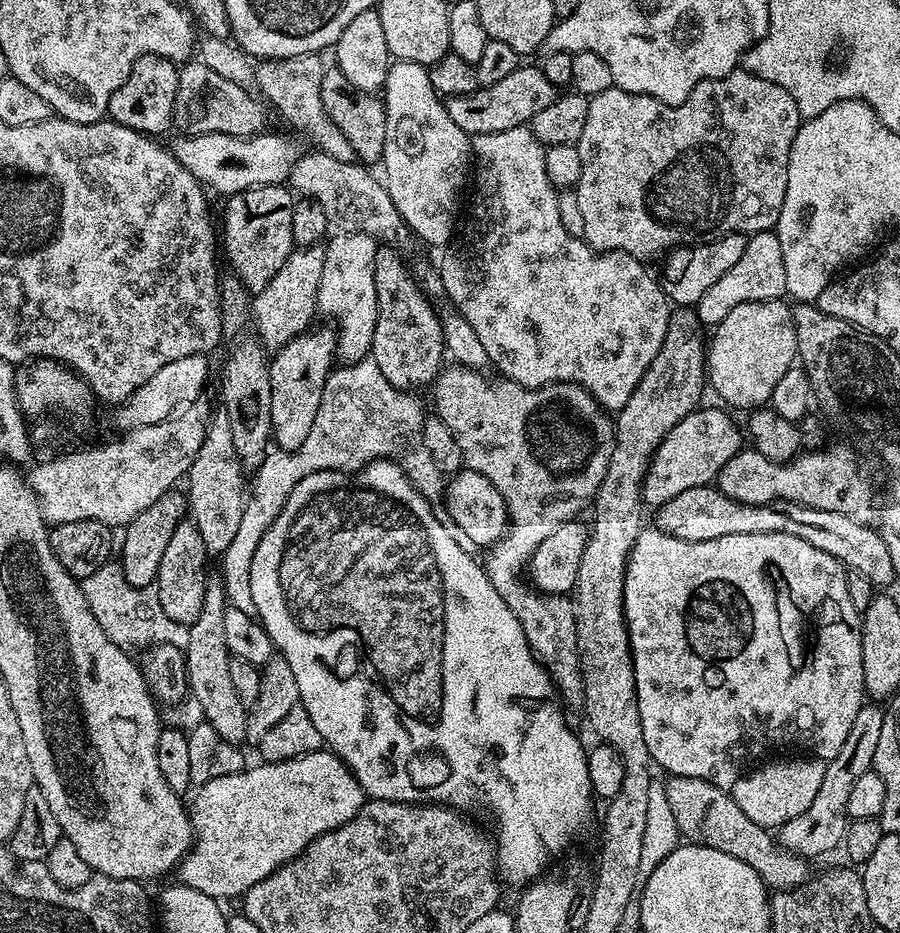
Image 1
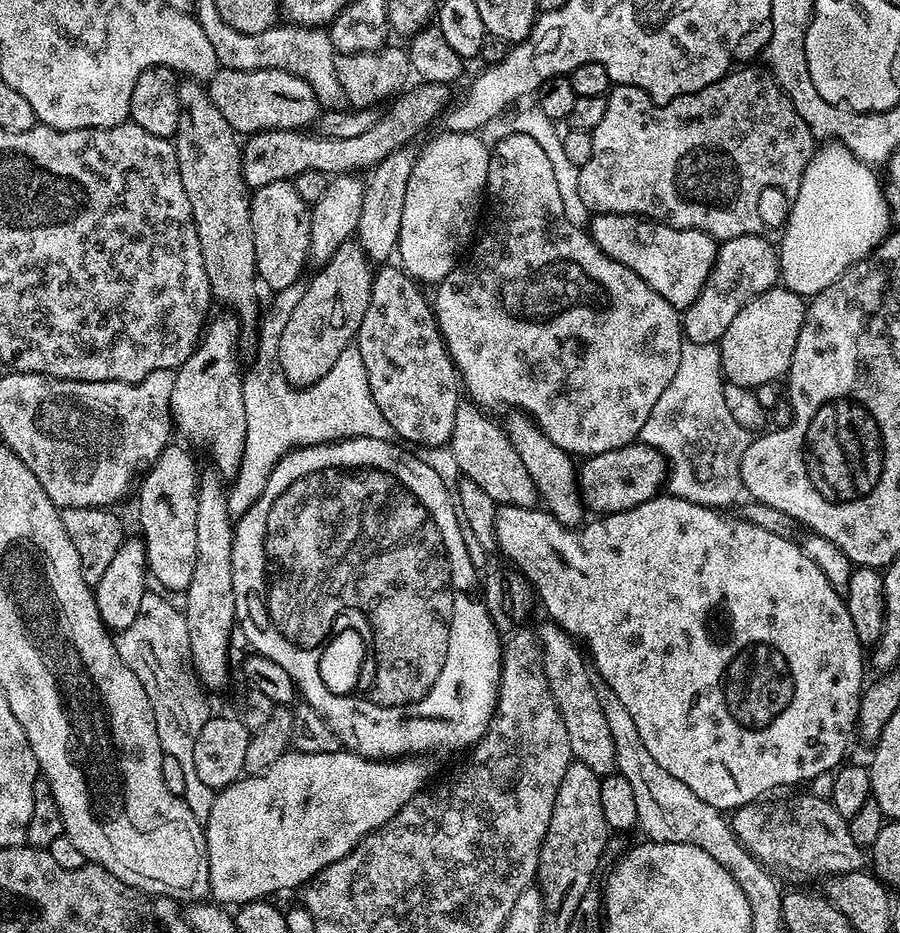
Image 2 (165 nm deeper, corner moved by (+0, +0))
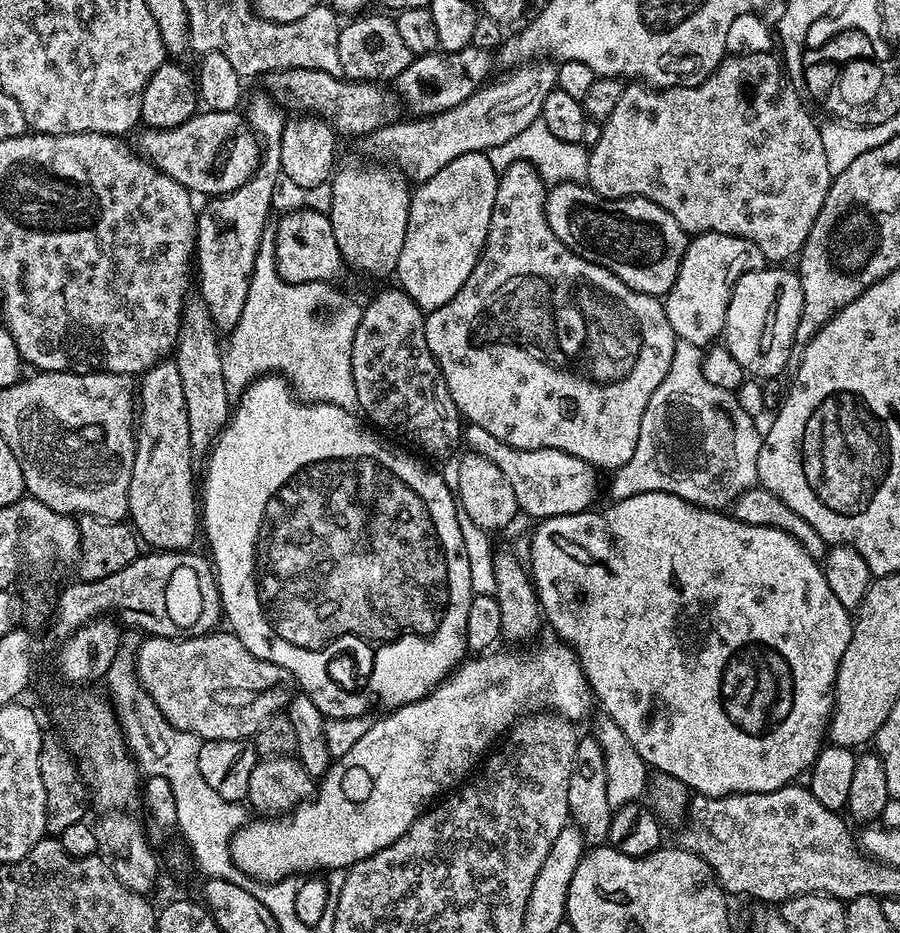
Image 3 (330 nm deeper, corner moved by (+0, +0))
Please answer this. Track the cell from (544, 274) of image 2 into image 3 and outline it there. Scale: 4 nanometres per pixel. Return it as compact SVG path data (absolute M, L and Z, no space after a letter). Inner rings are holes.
M514 160L512 165L503 169L498 176L498 194L494 198L494 214L490 214L488 237L484 243L482 254L470 274L466 278L466 286L446 302L446 306L438 306L424 317L426 326L426 346L430 346L430 354L438 362L442 374L446 378L446 386L450 390L450 398L458 406L461 417L468 424L482 426L482 430L490 430L494 438L506 442L522 450L538 450L539 448L553 448L562 450L566 454L574 454L582 462L592 464L597 470L615 470L630 462L631 455L638 443L639 426L646 411L650 396L658 389L662 380L670 370L671 359L674 358L675 344L678 337L670 326L670 318L666 318L663 299L659 296L642 294L626 282L622 282L610 270L574 254L550 230L550 222L546 222L546 198L548 188L536 172L533 164L525 160Z

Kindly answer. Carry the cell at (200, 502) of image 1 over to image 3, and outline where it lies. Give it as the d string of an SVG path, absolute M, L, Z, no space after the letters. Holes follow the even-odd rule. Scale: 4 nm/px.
M257 90L252 97L246 100L246 107L242 115L248 121L257 140L260 141L260 161L254 170L254 174L238 190L234 190L225 196L213 196L207 201L205 208L199 209L196 217L196 258L195 267L198 271L198 284L200 280L199 297L204 299L206 306L210 306L210 314L214 318L217 329L231 330L242 318L242 306L246 306L246 294L250 290L250 282L254 274L254 264L258 258L258 250L262 238L266 235L264 228L268 224L268 215L272 212L272 199L276 196L276 187L282 184L280 171L280 159L282 158L282 130L286 123L286 109L280 103L269 96L263 90Z

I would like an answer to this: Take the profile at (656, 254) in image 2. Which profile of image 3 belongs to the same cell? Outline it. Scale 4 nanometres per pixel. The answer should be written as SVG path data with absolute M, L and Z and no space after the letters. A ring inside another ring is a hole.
M558 184L548 188L544 209L550 230L565 246L610 270L626 286L661 298L674 286L690 236L662 206L641 196L608 200L584 184Z

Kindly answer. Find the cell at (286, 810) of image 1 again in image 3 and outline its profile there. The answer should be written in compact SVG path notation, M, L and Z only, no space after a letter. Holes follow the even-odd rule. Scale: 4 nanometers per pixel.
M559 638L551 639L542 641L540 648L532 648L529 652L492 650L472 658L476 660L465 659L429 696L391 709L381 715L384 716L381 720L375 719L372 728L354 748L331 765L314 799L305 801L291 816L254 818L239 830L233 836L232 860L250 878L262 882L288 880L295 877L292 876L295 872L312 874L324 870L320 868L347 870L398 842L426 806L445 790L463 785L469 779L468 771L476 756L483 757L520 717L551 710L570 721L580 722L592 704L594 708L592 687L576 659L576 651Z

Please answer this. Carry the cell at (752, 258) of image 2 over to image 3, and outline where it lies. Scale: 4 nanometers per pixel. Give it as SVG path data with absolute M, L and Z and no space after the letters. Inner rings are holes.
M717 232L693 235L682 258L678 278L674 278L674 286L663 297L666 318L670 318L674 334L679 339L699 346L711 345L715 341L712 339L715 336L717 339L723 333L726 310L730 306L738 278L765 267L765 264L762 250L758 250L758 246L746 238Z

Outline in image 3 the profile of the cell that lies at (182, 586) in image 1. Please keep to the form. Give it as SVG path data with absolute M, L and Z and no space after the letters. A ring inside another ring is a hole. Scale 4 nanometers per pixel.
M165 358L159 364L143 373L142 379L138 384L138 427L136 430L136 453L134 454L134 470L130 474L130 490L128 491L128 516L130 517L131 527L134 529L137 537L149 549L159 550L161 552L183 552L191 549L192 544L198 540L198 480L192 477L192 467L194 461L192 451L190 450L190 418L186 410L186 398L182 394L182 377L178 375L178 366L175 359Z

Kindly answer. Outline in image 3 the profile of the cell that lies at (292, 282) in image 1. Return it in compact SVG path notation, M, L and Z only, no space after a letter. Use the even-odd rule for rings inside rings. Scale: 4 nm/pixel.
M548 58L522 64L505 71L501 80L493 79L484 84L452 109L423 118L401 118L395 124L384 124L363 137L360 144L366 153L372 155L369 157L395 166L409 181L422 185L434 178L446 162L454 162L454 158L462 154L487 152L494 146L502 146L502 142L510 142L514 134L522 134L526 126L539 120L546 94L556 87L556 70L557 65Z

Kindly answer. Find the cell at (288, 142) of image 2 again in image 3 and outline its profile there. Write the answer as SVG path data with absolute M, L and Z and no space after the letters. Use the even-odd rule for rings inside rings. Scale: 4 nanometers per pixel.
M197 111L195 116L173 128L143 129L135 147L141 156L155 168L170 174L193 194L201 192L204 198L225 196L246 183L260 161L260 141L239 111Z

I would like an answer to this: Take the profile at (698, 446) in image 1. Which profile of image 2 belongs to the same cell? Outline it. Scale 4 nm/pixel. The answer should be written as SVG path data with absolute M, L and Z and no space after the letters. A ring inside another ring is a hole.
M633 442L597 456L589 456L578 468L580 499L591 511L593 508L596 514L630 510L657 495L665 480L665 457L658 449L641 442Z

